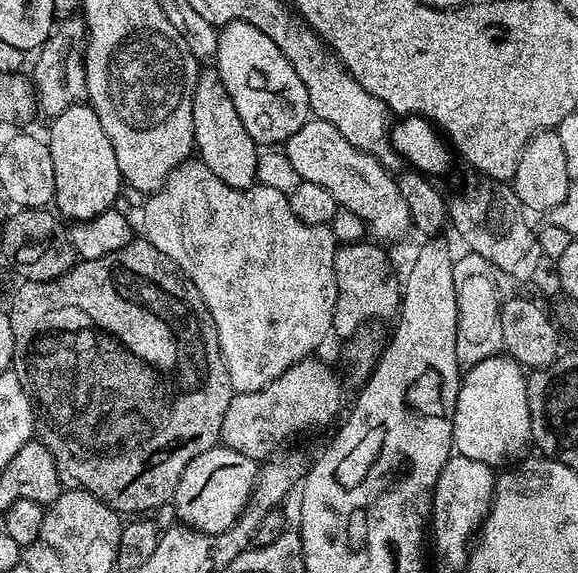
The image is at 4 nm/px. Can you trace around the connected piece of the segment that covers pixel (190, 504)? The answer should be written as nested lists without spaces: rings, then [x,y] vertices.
[[[217,446],[198,454],[198,458],[182,470],[178,490],[172,496],[171,507],[176,508],[176,516],[180,519],[177,521],[194,532],[205,532],[207,536],[230,530],[248,505],[257,475],[257,461],[246,458],[246,454],[238,454],[238,450]]]

